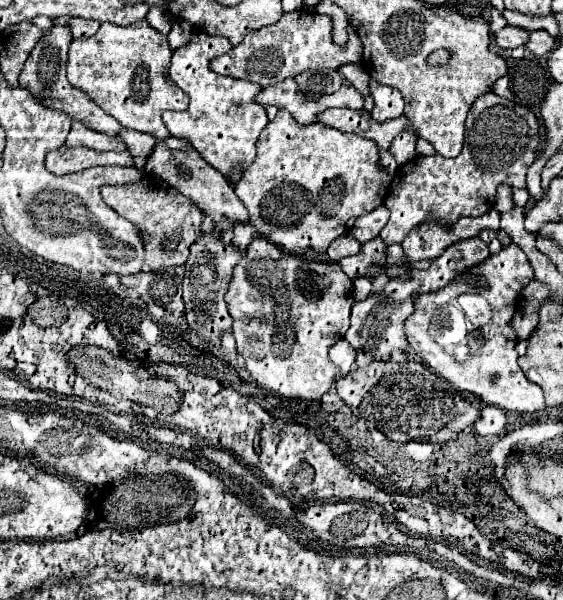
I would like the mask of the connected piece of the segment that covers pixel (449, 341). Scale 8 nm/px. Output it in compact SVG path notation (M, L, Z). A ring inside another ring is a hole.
M512 242L496 255L490 255L484 263L468 269L466 273L484 277L488 287L472 285L468 283L468 277L458 275L444 289L430 295L418 295L416 311L406 319L406 325L404 325L408 343L412 343L412 349L440 377L444 377L446 381L450 381L462 391L474 393L486 405L494 405L510 413L532 415L532 413L542 411L546 407L544 393L538 385L530 383L520 371L516 363L518 337L516 337L516 331L512 329L512 319L518 311L518 301L522 297L522 291L534 279L532 265L528 263L525 253ZM470 291L480 293L492 305L492 311L494 311L492 321L484 327L472 327L472 323L464 319L464 311L460 309L456 301L460 293L470 293ZM456 319L460 321L458 325L456 325Z

